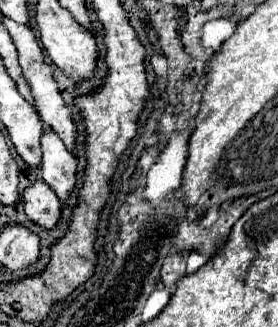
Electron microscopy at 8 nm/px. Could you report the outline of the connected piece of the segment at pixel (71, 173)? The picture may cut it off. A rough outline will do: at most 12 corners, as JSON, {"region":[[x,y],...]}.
{"region":[[51,128],[41,134],[41,178],[65,202],[75,158]]}

